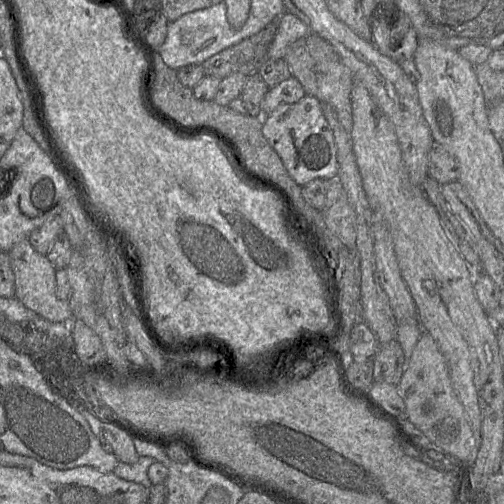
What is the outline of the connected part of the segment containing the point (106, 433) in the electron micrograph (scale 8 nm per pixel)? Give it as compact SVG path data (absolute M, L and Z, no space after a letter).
M82 411L81 414L108 453L113 453L119 462L133 464L139 459L134 440L114 425L101 421L96 414Z

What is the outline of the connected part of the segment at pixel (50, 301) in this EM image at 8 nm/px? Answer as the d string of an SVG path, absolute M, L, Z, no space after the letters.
M28 239L17 243L8 253L11 269L15 276L15 295L26 308L50 322L72 320L69 300L56 296L56 269L47 256L39 254Z

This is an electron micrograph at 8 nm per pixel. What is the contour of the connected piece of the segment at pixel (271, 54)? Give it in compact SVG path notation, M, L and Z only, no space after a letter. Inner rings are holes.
M285 12L277 20L277 31L269 46L268 58L284 59L289 45L310 33L311 30L300 18Z

